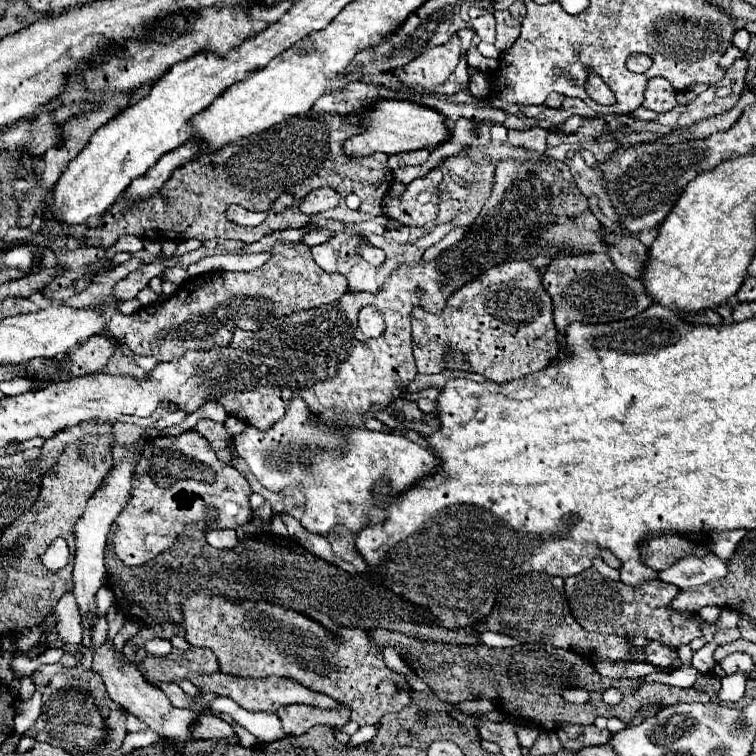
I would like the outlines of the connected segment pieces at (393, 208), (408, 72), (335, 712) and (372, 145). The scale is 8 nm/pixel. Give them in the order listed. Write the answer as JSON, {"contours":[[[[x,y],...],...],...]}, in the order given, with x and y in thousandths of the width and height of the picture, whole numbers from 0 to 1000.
{"contours":[[[[577,222],[560,235],[545,239],[529,261],[516,261],[508,266],[508,282],[516,290],[540,300],[558,300],[577,290],[577,271],[582,269],[579,246],[586,238],[586,230]]],[[[601,46],[598,54],[593,54],[590,60],[571,62],[569,67],[542,81],[537,89],[524,91],[521,99],[529,107],[571,120],[574,115],[585,112],[593,104],[593,99],[606,86],[606,78],[608,78],[608,60],[606,60],[606,46]]],[[[378,933],[368,938],[368,951],[378,972],[402,972],[415,959],[452,962],[463,954],[463,938],[423,938],[413,933]]],[[[503,134],[492,147],[484,147],[479,155],[484,173],[460,184],[455,189],[458,202],[463,208],[481,208],[492,202],[540,202],[550,197],[577,197],[579,192],[598,184],[598,173],[593,171],[590,160],[582,155],[579,147],[561,142],[548,134]]]]}

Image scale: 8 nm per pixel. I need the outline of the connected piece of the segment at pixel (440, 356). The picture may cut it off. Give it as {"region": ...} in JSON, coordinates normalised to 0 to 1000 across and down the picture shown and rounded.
{"region":[[[701,345],[664,348],[664,353],[648,353],[643,364],[635,364],[601,385],[601,390],[593,393],[590,406],[577,417],[556,406],[545,411],[548,475],[553,493],[566,496],[587,489],[587,472],[598,464],[606,464],[622,480],[622,491],[643,499],[643,504],[669,507],[675,501],[688,501],[690,496],[725,485],[728,475],[741,467],[735,440],[738,438],[730,427],[730,398],[725,398],[725,388],[717,380],[717,364],[712,353],[706,353]]]}

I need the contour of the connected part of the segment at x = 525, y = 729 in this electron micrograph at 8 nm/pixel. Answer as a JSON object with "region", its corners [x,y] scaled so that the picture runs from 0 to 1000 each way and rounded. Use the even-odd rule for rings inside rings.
{"region":[[[690,959],[685,967],[683,967],[683,975],[685,975],[685,985],[688,988],[704,988],[709,975],[712,975],[714,964],[706,964],[701,959]]]}

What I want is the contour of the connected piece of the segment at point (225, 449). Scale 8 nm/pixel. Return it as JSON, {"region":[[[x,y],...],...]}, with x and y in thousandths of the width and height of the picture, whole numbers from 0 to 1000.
{"region":[[[267,554],[257,562],[257,570],[262,570],[265,575],[270,575],[278,583],[278,589],[283,591],[288,607],[294,607],[294,612],[312,618],[312,604],[315,602],[312,602],[312,594],[310,594],[310,583],[302,575],[296,560]]]}

